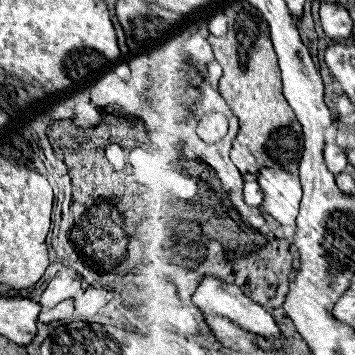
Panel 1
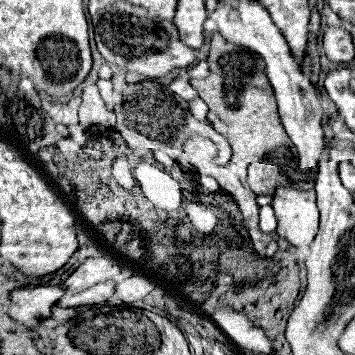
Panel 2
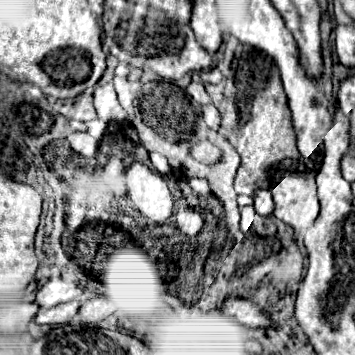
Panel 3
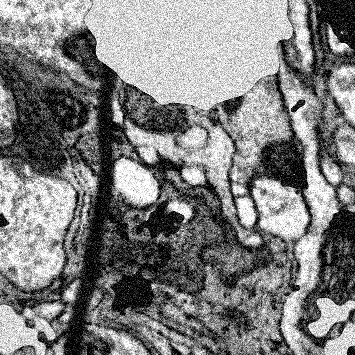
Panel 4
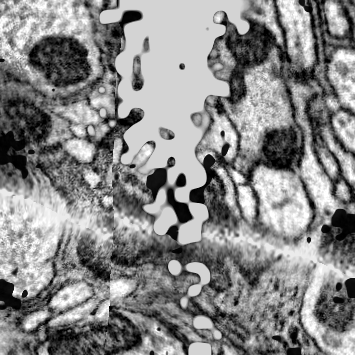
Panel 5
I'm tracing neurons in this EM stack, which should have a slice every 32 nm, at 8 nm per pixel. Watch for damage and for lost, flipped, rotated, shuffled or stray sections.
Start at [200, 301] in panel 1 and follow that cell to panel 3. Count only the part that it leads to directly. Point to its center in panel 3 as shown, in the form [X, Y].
[242, 311]

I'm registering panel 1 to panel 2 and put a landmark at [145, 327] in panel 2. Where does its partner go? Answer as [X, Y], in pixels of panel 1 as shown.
[103, 341]

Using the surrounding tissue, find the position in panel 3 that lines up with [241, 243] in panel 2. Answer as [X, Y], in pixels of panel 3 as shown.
[225, 243]

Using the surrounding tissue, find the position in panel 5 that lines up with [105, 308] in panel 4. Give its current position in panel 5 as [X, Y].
[138, 295]

